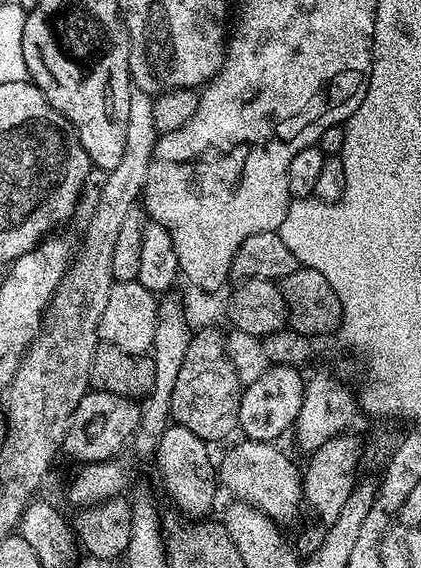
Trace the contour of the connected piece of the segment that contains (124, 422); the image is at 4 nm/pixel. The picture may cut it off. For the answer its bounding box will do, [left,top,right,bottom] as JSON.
[61,389,141,464]

